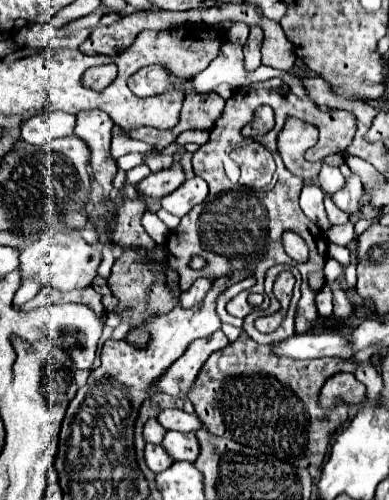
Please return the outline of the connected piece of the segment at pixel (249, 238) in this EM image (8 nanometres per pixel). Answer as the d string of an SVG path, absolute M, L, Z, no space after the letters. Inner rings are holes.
M268 79L268 81L262 81L262 83L254 83L254 85L246 87L244 91L236 91L226 101L226 109L224 109L222 117L216 121L214 129L210 131L208 143L204 143L194 153L194 159L192 159L194 173L202 175L206 179L206 183L210 185L210 193L208 193L204 203L196 205L190 213L186 213L182 217L180 225L174 231L168 233L166 249L170 253L168 265L180 275L180 289L182 291L190 289L190 285L198 277L210 277L210 281L214 281L214 277L220 277L222 273L230 273L230 269L254 269L254 273L250 273L256 279L254 287L242 291L240 295L230 299L228 305L226 305L226 311L234 317L244 317L250 311L254 311L254 308L250 307L248 303L248 294L250 293L260 293L264 296L264 301L260 306L261 310L265 310L266 306L270 304L270 299L264 291L265 271L268 271L274 265L278 265L278 263L296 265L298 271L302 273L302 297L300 297L298 309L296 309L296 333L310 333L320 323L320 315L318 315L318 309L316 309L318 291L314 291L308 285L308 275L314 273L314 271L322 271L322 267L326 263L328 241L326 241L324 231L314 221L310 221L298 205L298 195L304 187L304 181L300 177L294 177L282 165L282 159L280 159L278 149L276 149L276 137L282 131L288 117L298 117L298 119L302 119L310 125L316 125L318 131L320 131L320 139L318 139L316 147L306 151L308 161L320 161L328 155L346 151L346 147L350 145L350 141L354 139L354 133L356 133L354 113L350 113L350 111L324 113L318 107L314 107L310 101L300 101L296 95L292 95L280 79ZM264 103L268 103L274 109L276 125L274 125L272 131L268 131L266 135L260 135L260 137L262 137L262 145L266 149L274 149L274 159L276 159L278 167L276 167L276 177L268 187L248 189L248 187L238 183L236 165L230 161L230 153L238 145L244 143L240 129L248 123L248 119L254 119L256 107L260 107ZM282 229L292 229L294 233L298 233L308 243L308 247L310 247L308 263L294 263L284 253ZM194 255L202 255L208 261L208 267L204 267L202 271L192 269L188 263Z

